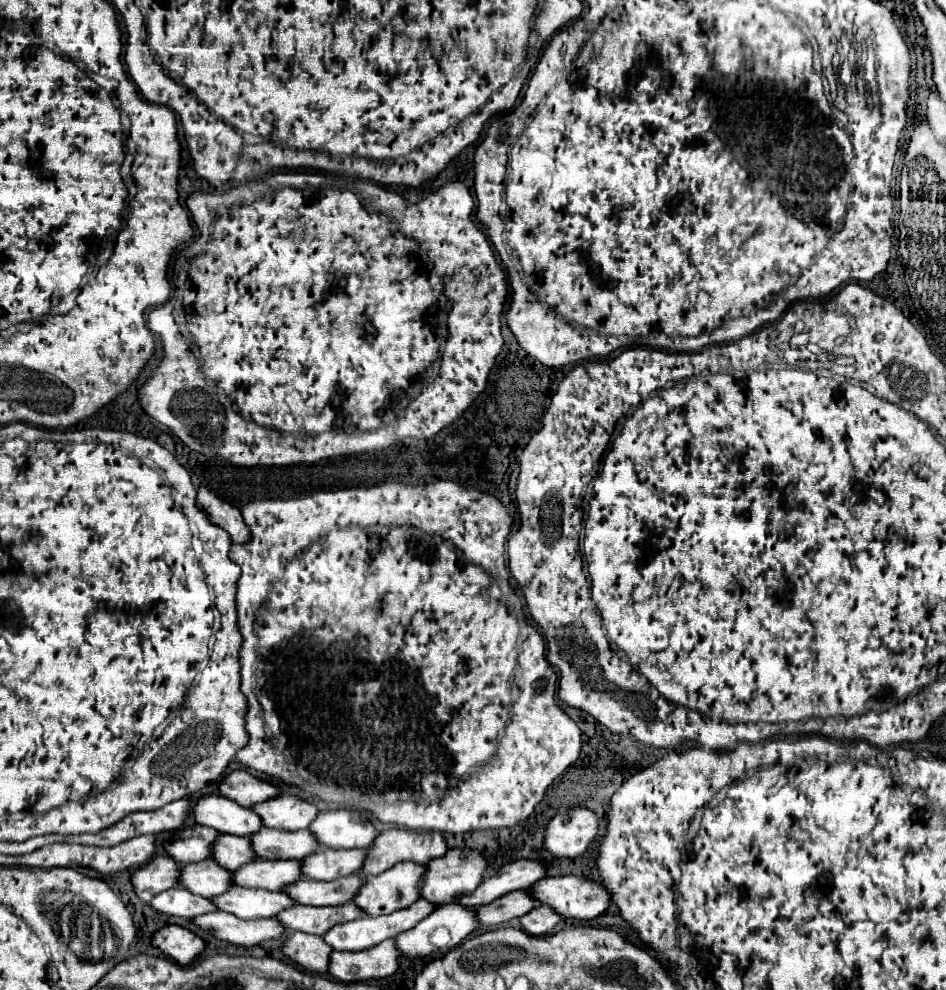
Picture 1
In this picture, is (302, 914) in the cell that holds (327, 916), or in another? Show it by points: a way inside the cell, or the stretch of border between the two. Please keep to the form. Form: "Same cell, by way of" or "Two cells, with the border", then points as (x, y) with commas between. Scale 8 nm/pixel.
Same cell, by way of (315, 912)

